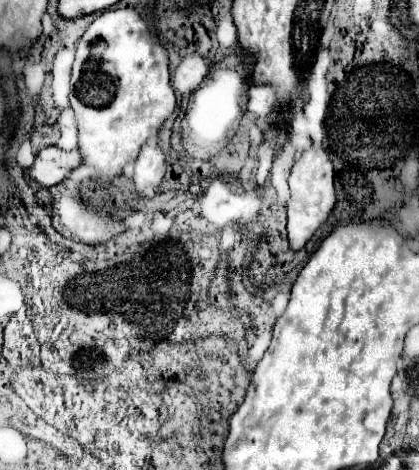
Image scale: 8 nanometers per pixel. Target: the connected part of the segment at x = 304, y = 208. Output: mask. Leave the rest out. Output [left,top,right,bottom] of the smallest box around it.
[287,147,335,249]

